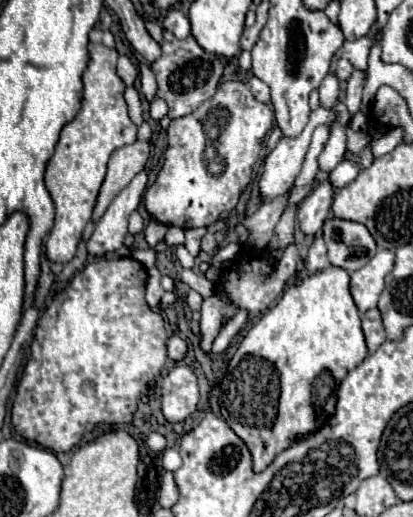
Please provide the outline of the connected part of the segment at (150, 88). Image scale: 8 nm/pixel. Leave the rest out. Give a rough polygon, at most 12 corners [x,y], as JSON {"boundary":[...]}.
{"boundary":[[140,64],[142,92],[152,102],[158,92],[150,66]]}

